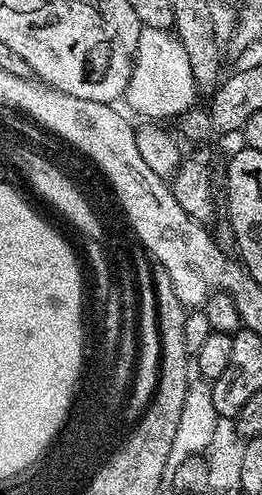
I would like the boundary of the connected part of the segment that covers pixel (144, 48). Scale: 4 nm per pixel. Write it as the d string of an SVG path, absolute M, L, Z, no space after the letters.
M143 27L138 42L138 53L134 56L134 69L130 83L126 87L124 103L127 103L138 115L146 115L150 121L166 121L162 119L174 119L186 114L195 106L194 99L199 98L196 81L193 79L192 65L189 64L188 54L184 51L184 45L178 36L169 30L161 31L155 27Z

